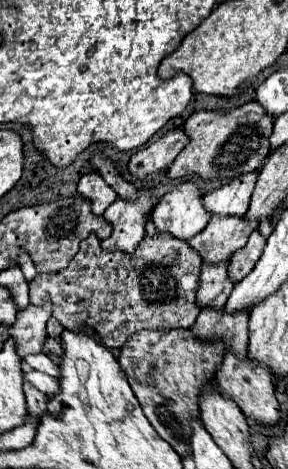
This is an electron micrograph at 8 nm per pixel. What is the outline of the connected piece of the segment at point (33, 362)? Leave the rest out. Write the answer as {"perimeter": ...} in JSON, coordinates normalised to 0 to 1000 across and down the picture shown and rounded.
{"perimeter":[[[153,753],[97,757],[83,770],[90,770],[111,787],[125,787],[125,791],[153,791],[153,795],[167,795],[167,800],[181,800],[181,804],[208,800],[208,795],[194,791],[194,774],[188,774],[167,757],[153,757]]]}

